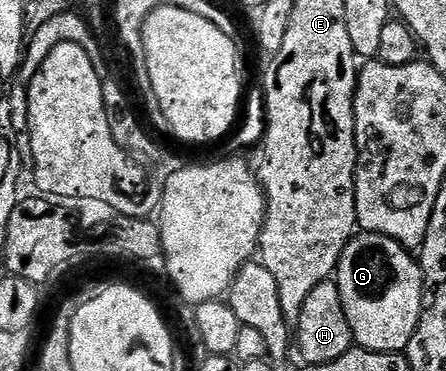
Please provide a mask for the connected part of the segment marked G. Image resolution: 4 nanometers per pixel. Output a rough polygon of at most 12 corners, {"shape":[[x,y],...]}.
{"shape":[[353,236],[334,279],[353,341],[403,353],[418,326],[419,259]]}

